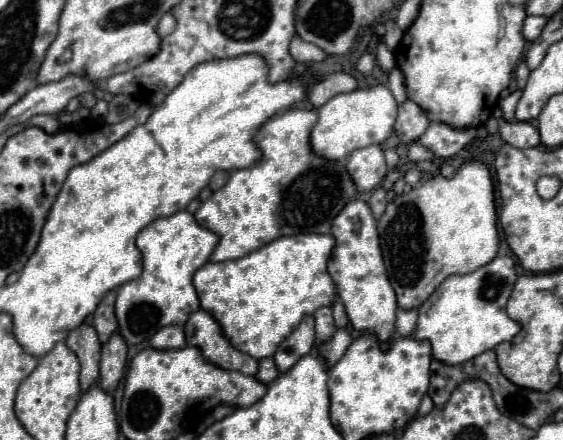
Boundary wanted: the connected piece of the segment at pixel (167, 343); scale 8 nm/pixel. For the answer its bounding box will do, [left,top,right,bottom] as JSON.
[150,326,184,348]

